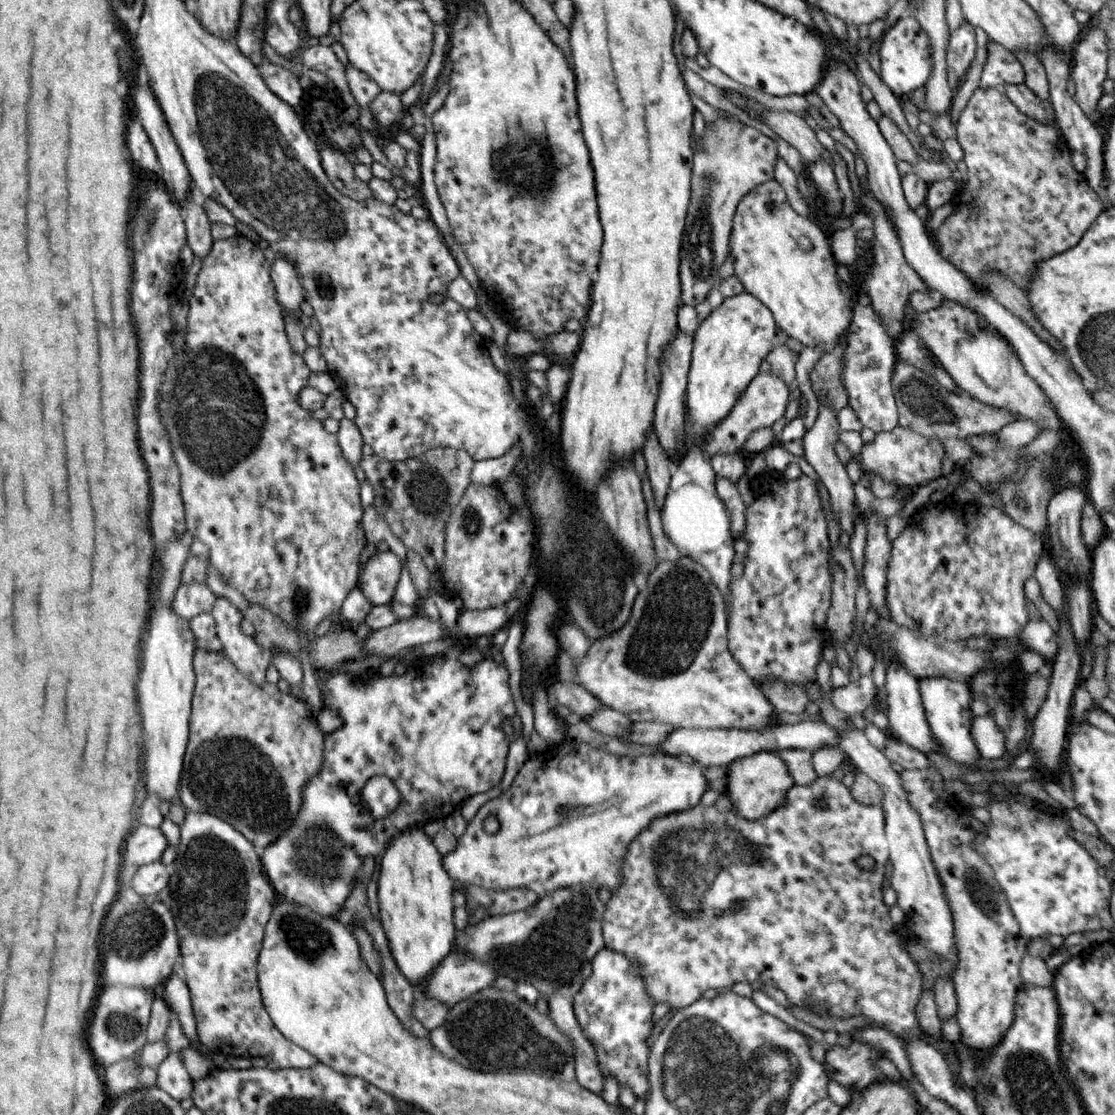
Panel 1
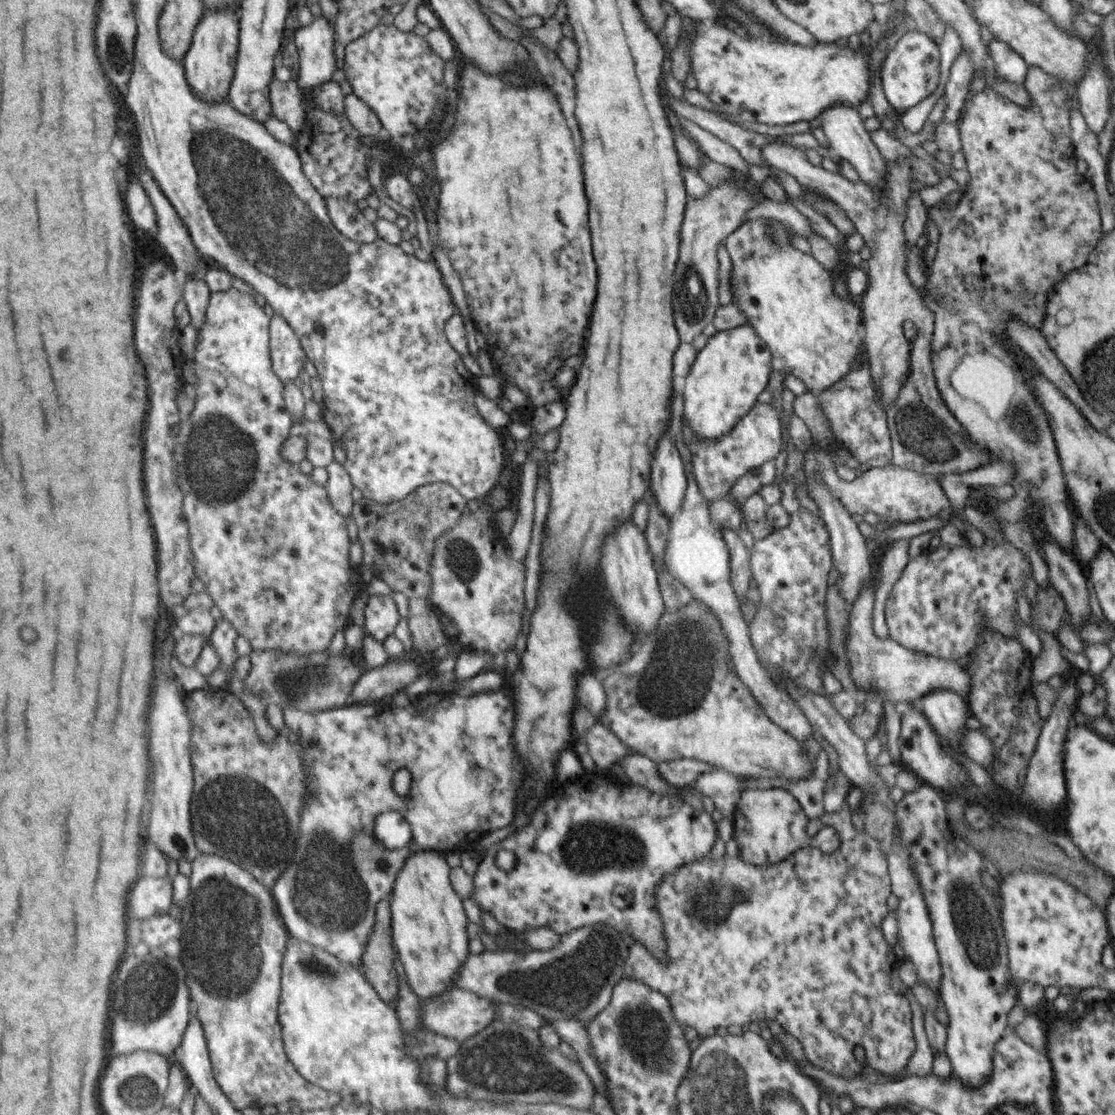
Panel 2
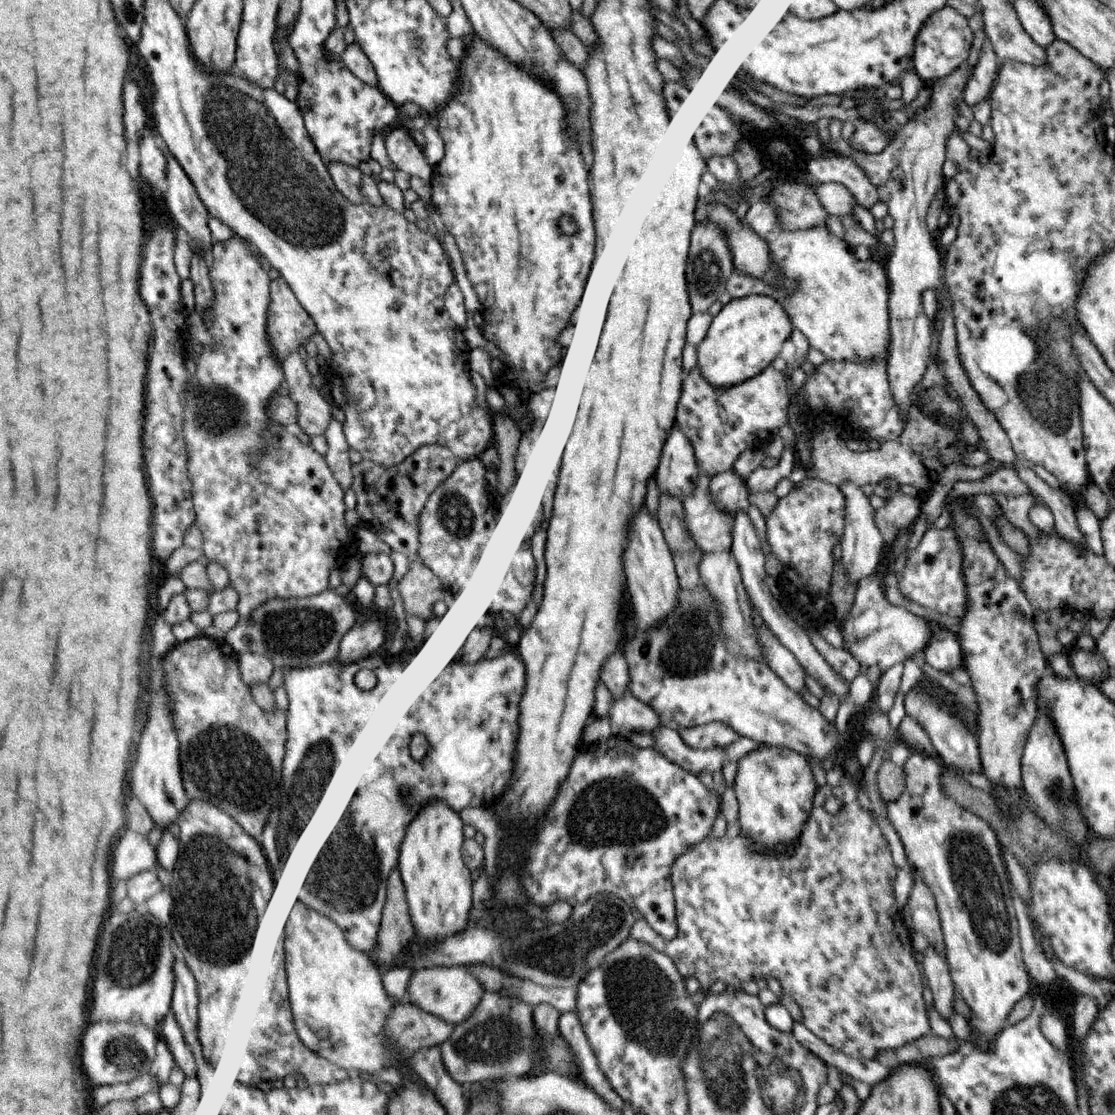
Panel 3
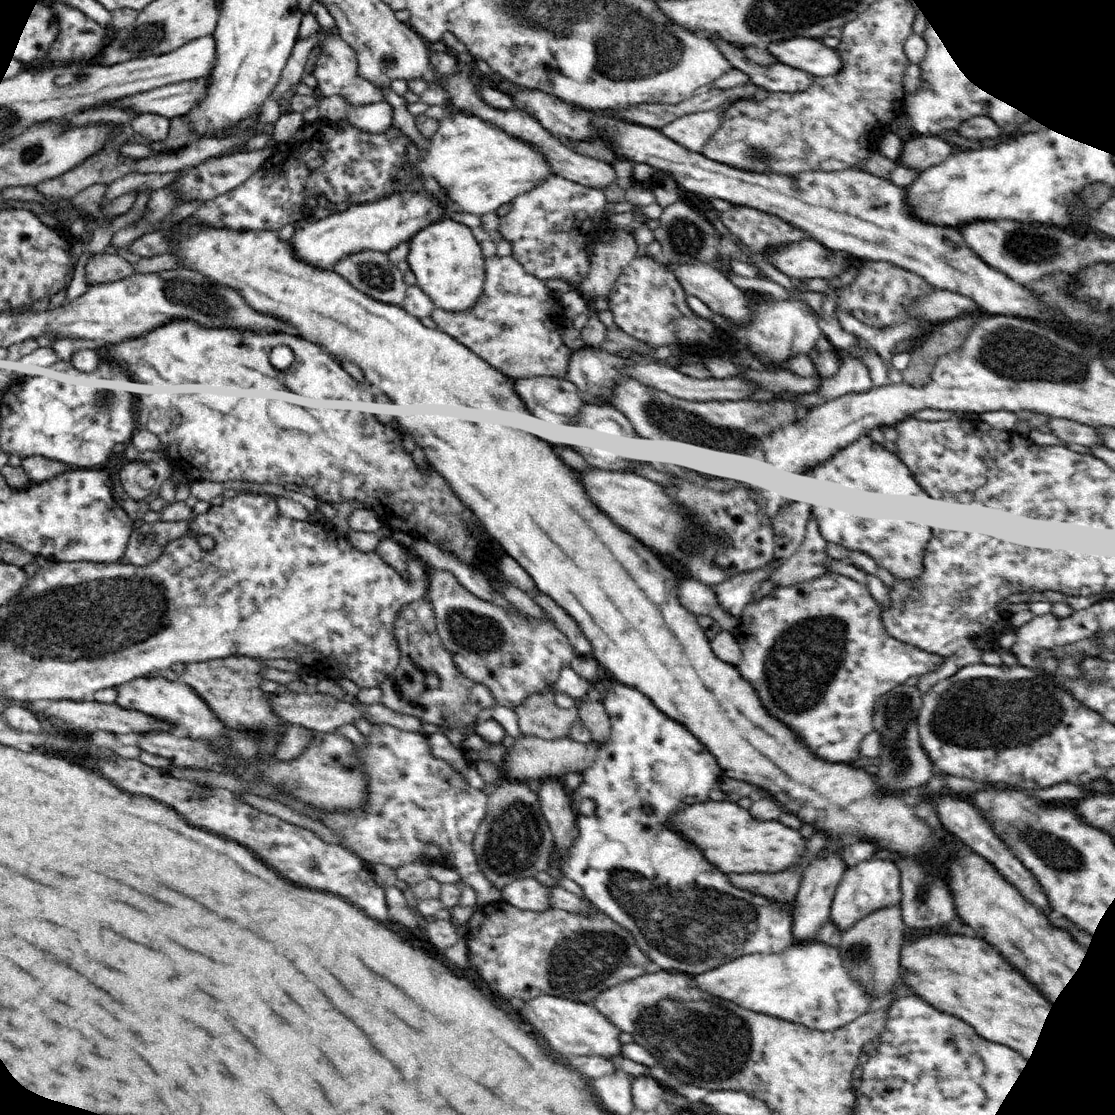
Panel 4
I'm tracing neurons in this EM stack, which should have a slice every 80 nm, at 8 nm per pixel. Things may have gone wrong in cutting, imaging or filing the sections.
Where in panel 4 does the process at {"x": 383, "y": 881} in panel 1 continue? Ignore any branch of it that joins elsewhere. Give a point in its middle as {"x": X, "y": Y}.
{"x": 727, "y": 835}

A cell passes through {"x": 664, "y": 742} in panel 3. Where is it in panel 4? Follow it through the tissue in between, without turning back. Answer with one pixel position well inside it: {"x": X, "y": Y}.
{"x": 809, "y": 562}

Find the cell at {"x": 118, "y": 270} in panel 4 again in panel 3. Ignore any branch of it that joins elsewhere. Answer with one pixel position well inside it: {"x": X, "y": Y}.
{"x": 551, "y": 8}

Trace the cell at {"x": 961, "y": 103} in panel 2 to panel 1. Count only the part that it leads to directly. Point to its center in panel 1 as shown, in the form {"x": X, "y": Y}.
{"x": 961, "y": 48}

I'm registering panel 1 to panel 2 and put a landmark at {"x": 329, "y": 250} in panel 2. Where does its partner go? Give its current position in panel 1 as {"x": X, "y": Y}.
{"x": 331, "y": 209}

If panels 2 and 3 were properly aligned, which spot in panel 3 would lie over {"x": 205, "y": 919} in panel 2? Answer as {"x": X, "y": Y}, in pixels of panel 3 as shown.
{"x": 193, "y": 872}

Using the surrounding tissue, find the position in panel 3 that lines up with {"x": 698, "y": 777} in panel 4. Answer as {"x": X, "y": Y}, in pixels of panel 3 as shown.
{"x": 473, "y": 780}

